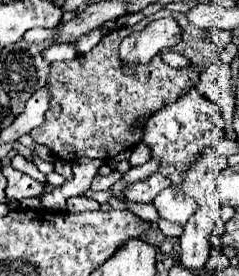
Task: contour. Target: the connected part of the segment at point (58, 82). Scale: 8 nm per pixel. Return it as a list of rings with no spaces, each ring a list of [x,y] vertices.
[[[140,22],[132,28],[108,32],[90,52],[78,54],[70,62],[54,62],[50,66],[46,82],[50,108],[44,124],[30,132],[38,144],[48,146],[64,162],[74,162],[82,156],[112,160],[142,140],[142,128],[134,128],[138,120],[146,120],[154,110],[178,100],[190,82],[188,68],[172,68],[162,60],[162,56],[156,56],[154,62],[148,64],[126,64],[118,58],[122,38],[142,26],[144,24]]]

